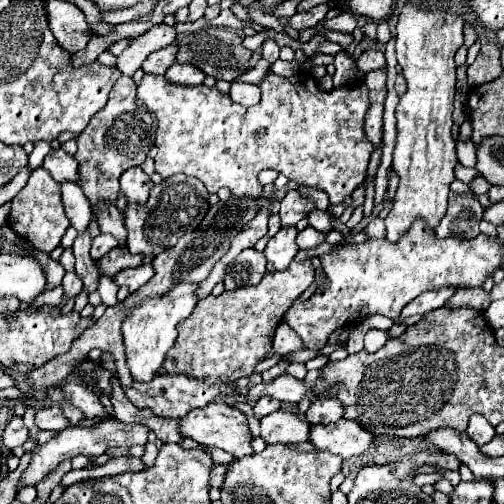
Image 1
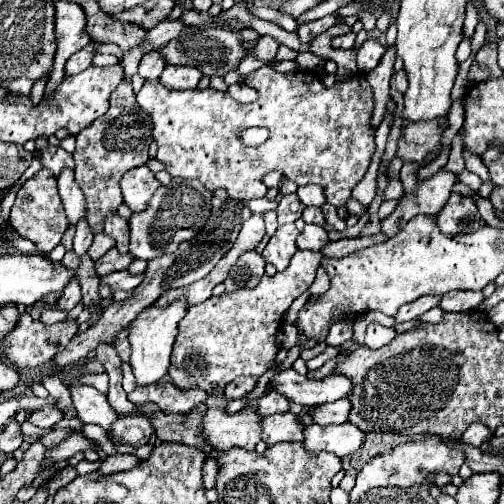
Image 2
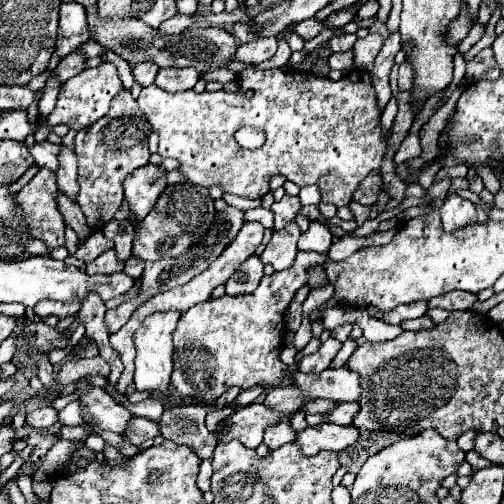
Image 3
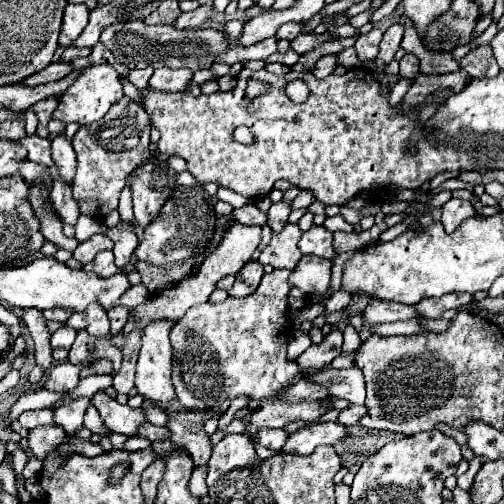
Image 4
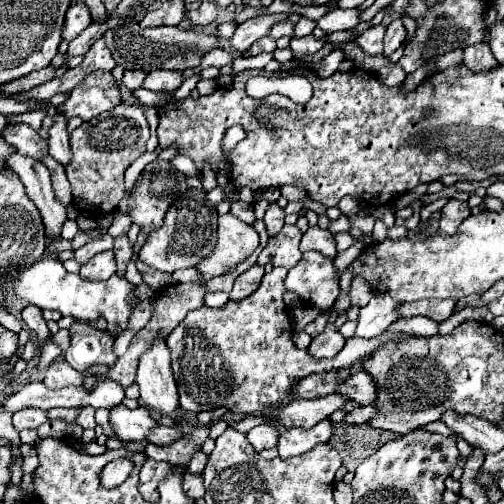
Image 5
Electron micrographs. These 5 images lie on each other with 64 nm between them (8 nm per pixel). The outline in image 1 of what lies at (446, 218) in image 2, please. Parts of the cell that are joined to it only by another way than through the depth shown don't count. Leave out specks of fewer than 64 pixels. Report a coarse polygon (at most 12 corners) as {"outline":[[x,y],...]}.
{"outline":[[450,192],[436,234],[474,238],[484,208],[468,194]]}

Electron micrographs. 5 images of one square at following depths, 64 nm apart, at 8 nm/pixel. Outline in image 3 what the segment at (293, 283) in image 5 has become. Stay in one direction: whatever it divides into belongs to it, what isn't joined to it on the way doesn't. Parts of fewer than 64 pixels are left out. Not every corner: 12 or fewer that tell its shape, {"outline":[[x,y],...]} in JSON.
{"outline":[[324,266],[308,272],[310,288],[320,288],[328,284]]}

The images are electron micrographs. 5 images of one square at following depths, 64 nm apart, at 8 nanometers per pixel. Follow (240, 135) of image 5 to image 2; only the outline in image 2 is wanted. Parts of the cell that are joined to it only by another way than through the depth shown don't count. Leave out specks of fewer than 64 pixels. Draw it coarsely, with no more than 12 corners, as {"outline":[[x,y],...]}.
{"outline":[[252,127],[241,134],[246,146],[264,143],[269,132],[263,127]]}

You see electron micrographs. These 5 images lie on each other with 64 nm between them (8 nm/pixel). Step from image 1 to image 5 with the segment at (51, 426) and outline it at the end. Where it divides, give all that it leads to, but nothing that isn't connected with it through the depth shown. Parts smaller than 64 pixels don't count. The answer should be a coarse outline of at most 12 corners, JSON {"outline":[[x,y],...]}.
{"outline":[[20,410],[12,424],[16,430],[38,428],[48,420],[44,410]]}

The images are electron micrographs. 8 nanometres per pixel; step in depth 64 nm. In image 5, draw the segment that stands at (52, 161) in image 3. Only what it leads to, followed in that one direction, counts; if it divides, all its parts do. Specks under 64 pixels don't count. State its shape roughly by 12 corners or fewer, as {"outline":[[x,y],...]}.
{"outline":[[8,122],[2,138],[20,154],[36,158],[46,140],[24,122]]}

